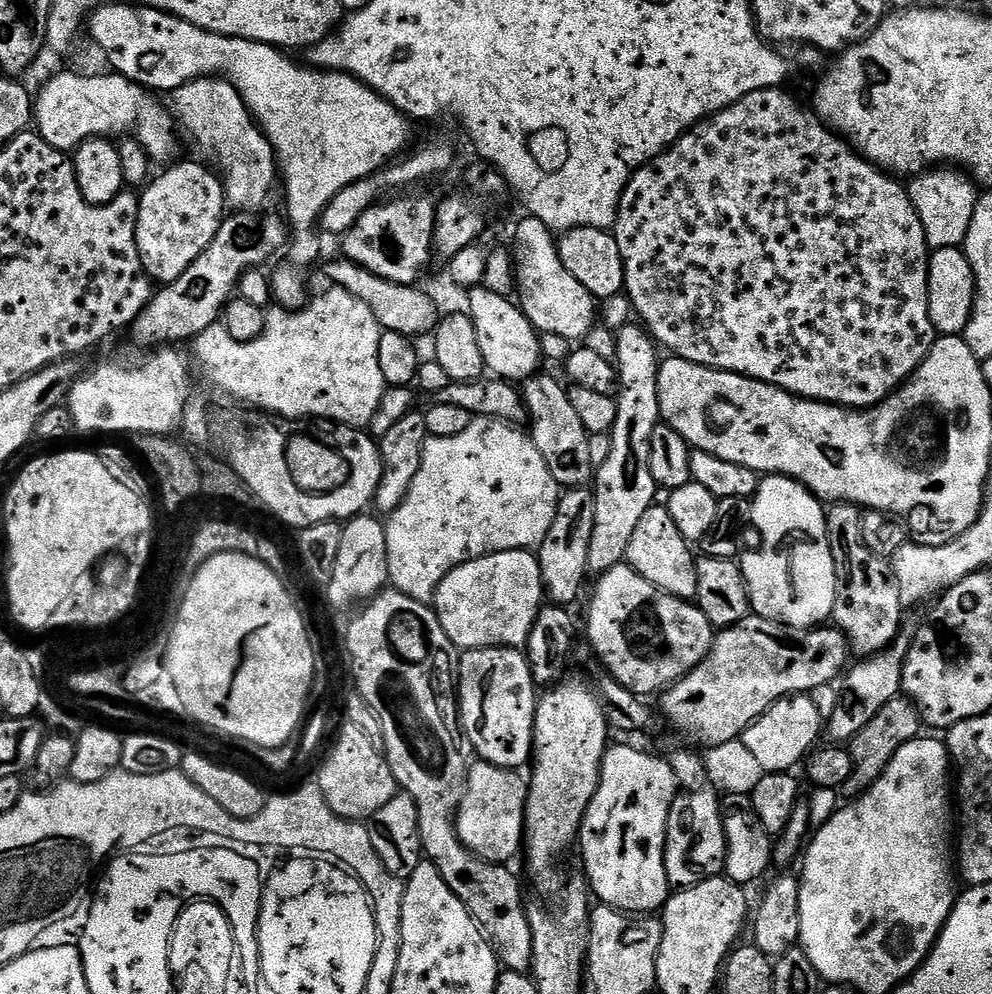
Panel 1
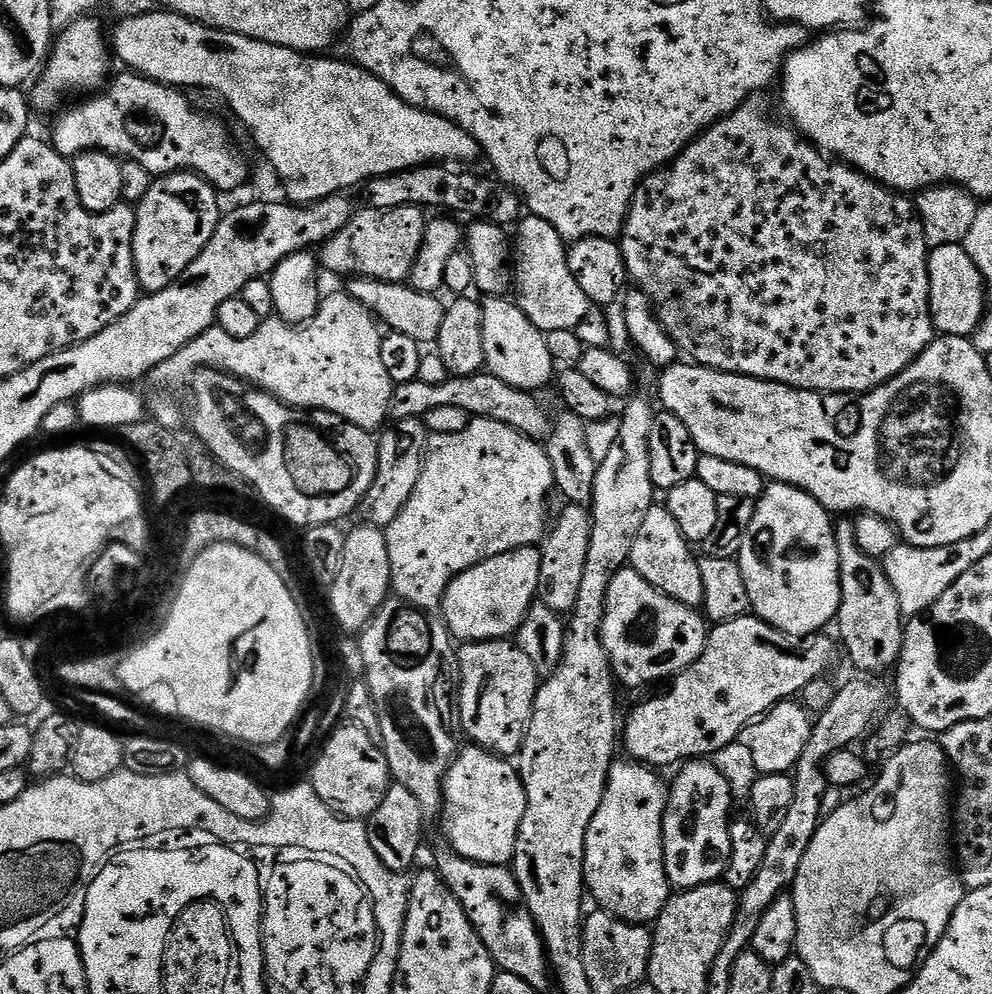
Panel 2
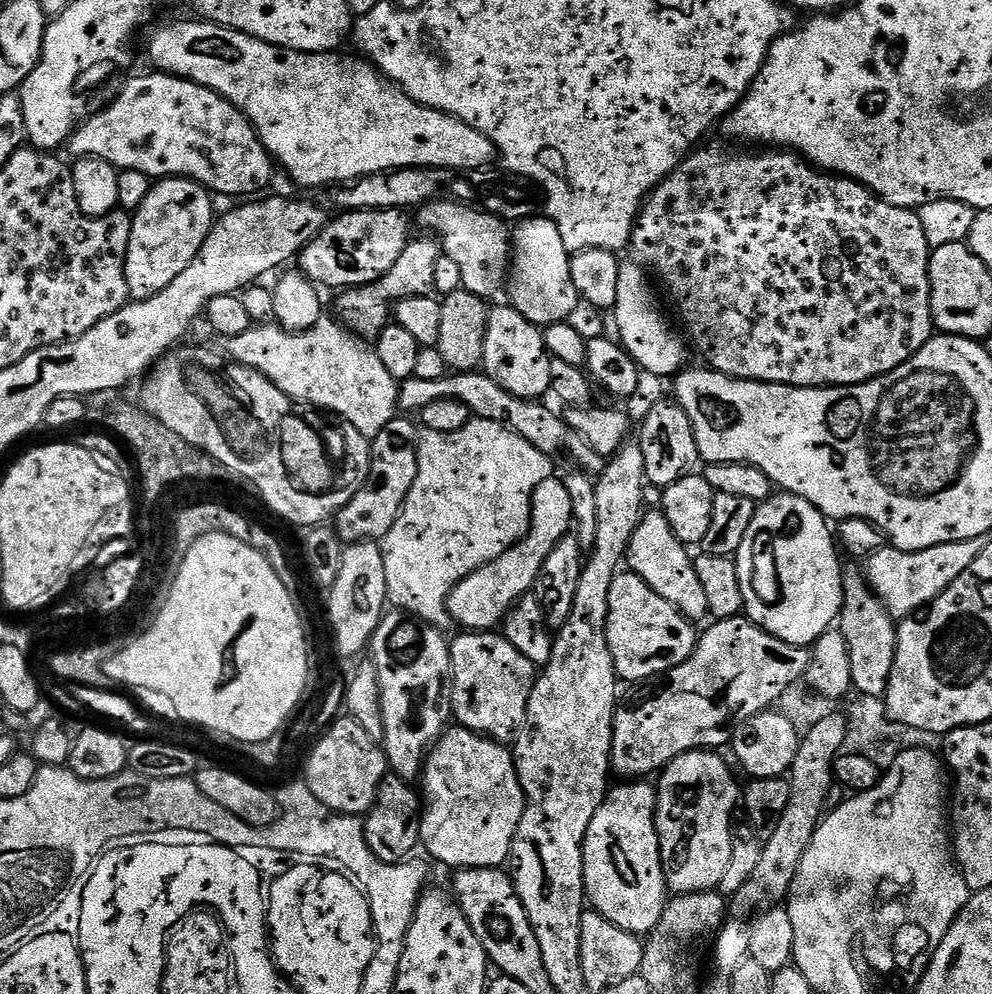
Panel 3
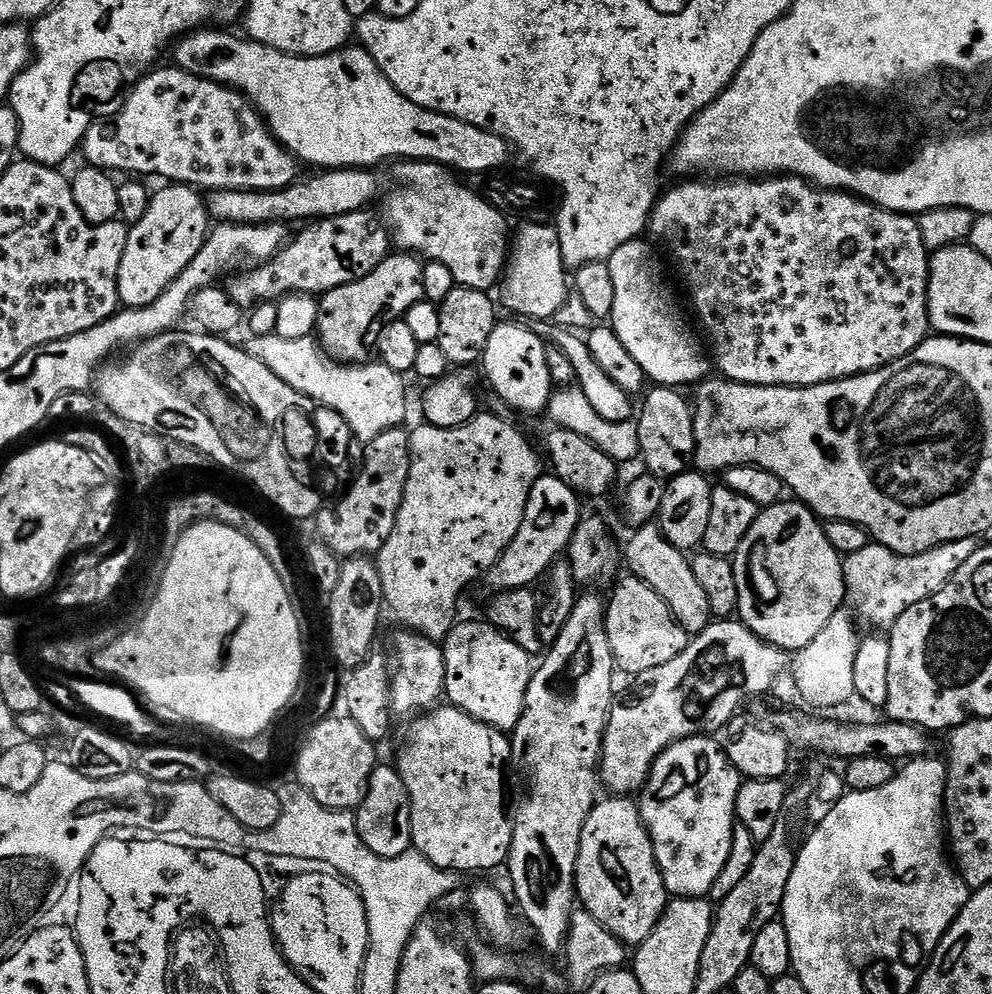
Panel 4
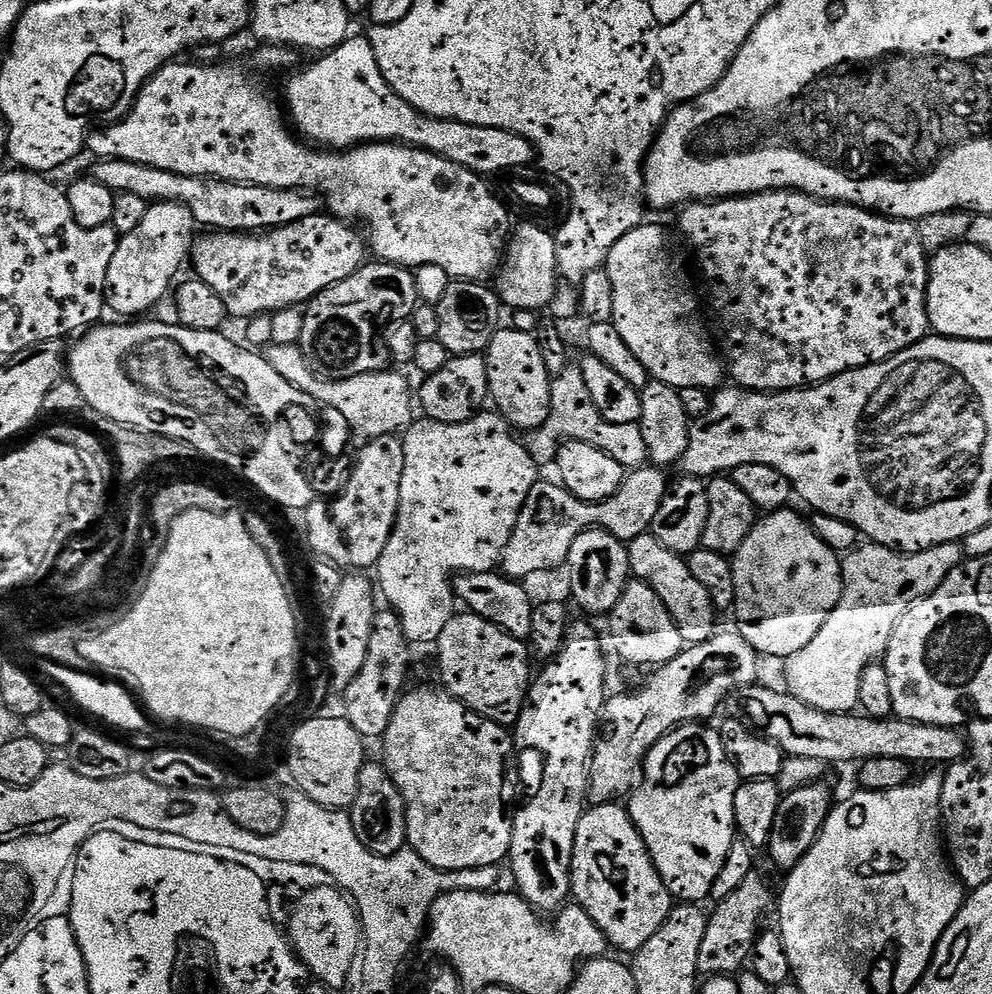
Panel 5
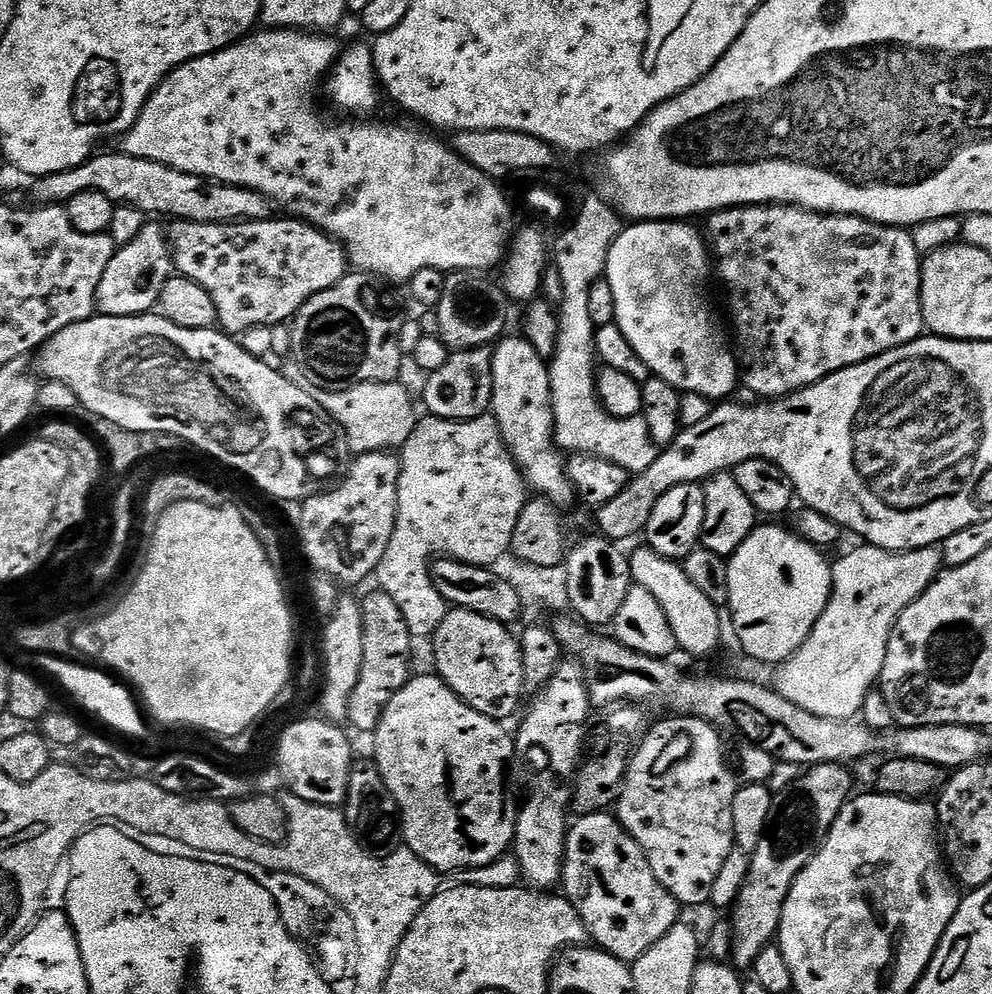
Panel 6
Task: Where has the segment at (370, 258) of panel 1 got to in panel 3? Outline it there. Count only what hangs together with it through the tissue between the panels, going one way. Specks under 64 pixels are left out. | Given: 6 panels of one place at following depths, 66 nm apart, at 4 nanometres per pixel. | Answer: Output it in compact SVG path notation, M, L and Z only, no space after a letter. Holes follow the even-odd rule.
M384 208L380 212L344 212L340 217L329 219L324 229L318 233L298 257L299 271L303 272L313 284L323 286L325 289L347 290L350 288L361 288L364 284L372 284L378 278L398 262L402 250L406 250L410 239L408 233L408 220L399 208Z

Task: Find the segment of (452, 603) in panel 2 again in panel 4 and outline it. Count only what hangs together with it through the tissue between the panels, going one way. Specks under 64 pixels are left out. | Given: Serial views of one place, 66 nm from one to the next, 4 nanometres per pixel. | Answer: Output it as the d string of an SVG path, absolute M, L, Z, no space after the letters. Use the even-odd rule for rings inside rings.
M555 474L539 476L530 490L518 534L514 534L510 546L506 546L496 565L486 573L486 580L493 584L493 589L527 588L535 585L535 580L543 572L545 575L567 553L568 543L582 519L579 502L581 503L576 491L566 486Z

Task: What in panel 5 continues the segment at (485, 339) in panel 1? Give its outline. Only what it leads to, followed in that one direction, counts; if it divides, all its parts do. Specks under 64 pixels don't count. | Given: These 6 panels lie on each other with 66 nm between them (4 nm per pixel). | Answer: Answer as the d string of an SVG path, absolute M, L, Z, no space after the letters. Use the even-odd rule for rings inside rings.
M501 327L494 334L486 353L488 361L488 394L495 411L499 412L513 429L543 428L550 410L552 380L542 362L541 351L531 331Z

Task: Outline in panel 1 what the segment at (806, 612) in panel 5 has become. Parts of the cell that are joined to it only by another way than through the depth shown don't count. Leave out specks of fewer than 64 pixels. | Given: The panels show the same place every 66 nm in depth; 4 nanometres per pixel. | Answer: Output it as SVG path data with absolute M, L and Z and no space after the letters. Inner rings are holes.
M771 474L757 483L751 504L752 524L760 535L760 548L738 560L748 587L751 611L793 630L814 628L831 621L836 571L828 541L825 505L798 481Z

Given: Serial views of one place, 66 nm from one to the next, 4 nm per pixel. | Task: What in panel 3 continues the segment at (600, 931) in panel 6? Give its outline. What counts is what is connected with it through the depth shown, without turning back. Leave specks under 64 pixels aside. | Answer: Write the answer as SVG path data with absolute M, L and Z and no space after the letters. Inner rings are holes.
M620 782L598 806L584 839L584 895L602 918L641 938L658 926L670 889L664 880L656 833L656 788L648 782Z

